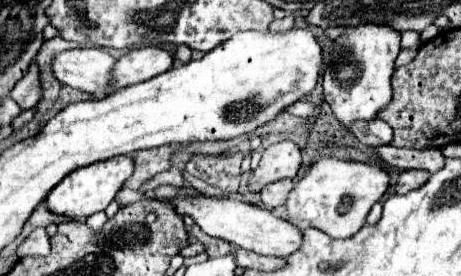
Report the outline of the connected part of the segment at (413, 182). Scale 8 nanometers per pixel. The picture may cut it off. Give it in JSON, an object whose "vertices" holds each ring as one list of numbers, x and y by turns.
{"vertices":[[403,170,403,172,399,174,397,184,395,184,395,192,397,192,397,194,407,194,407,192,423,186,423,184,429,180,429,176,431,176,431,174,425,172,425,170]]}

